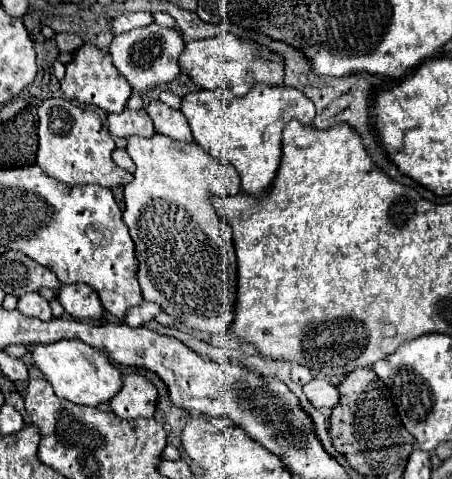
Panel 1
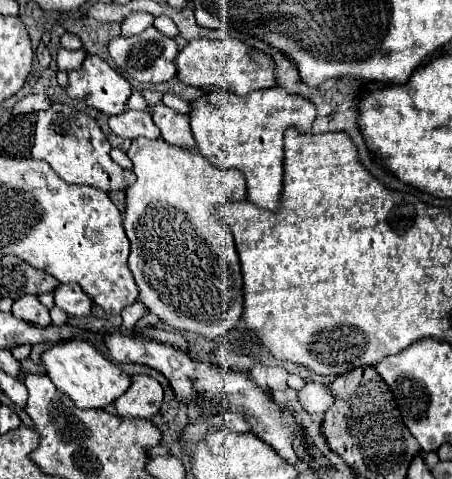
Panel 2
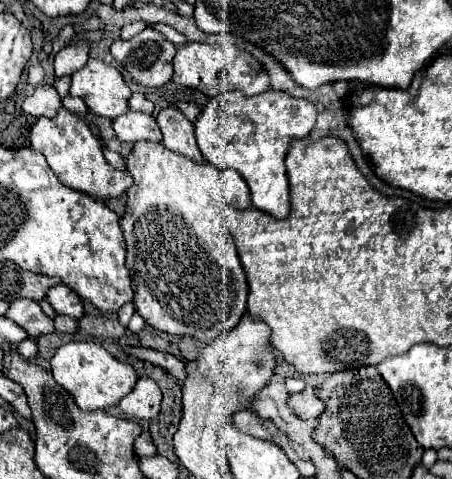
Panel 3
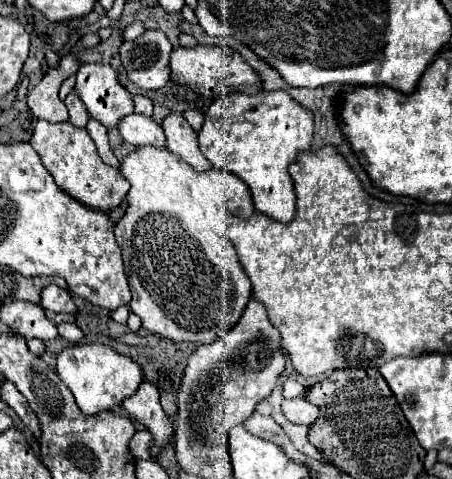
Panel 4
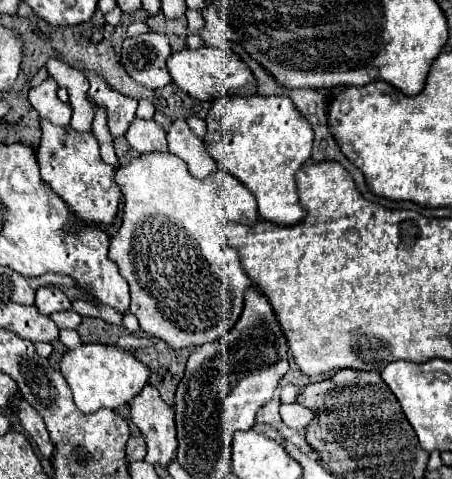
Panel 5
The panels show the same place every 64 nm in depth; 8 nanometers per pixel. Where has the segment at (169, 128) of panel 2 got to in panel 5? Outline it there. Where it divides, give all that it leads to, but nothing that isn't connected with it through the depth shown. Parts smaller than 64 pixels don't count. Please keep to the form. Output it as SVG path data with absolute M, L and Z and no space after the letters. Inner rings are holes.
M176 120L168 130L168 150L170 154L182 158L188 164L188 172L194 178L206 178L216 170L216 162L208 156L200 138L192 134L188 124Z

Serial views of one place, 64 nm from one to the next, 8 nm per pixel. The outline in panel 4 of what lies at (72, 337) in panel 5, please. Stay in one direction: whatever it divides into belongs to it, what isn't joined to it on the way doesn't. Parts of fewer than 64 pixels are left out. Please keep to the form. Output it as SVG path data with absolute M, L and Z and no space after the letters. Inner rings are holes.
M58 324L58 334L68 340L70 344L76 344L82 340L82 330L76 326L76 324Z

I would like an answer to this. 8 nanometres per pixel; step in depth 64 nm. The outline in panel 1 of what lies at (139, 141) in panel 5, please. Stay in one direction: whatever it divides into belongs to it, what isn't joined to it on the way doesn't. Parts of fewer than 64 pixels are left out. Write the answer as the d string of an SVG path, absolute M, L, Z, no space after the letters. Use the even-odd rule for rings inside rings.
M126 108L120 114L108 114L108 128L114 136L154 136L154 124L146 110L130 110Z

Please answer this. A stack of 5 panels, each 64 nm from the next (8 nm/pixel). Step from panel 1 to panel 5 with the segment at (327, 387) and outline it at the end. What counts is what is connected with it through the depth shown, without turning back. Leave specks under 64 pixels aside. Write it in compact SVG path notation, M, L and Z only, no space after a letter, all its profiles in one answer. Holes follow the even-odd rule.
M284 404L280 406L282 422L292 430L304 430L312 420L312 410L304 408L302 404Z

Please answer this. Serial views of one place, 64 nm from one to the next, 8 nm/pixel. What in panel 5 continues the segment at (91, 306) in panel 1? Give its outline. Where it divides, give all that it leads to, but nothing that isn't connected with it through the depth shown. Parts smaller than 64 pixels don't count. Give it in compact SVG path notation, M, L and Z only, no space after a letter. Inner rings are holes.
M42 286L42 288L36 290L34 306L38 308L40 314L50 316L52 312L70 310L70 300L66 298L66 294L60 288L56 288L56 286Z

